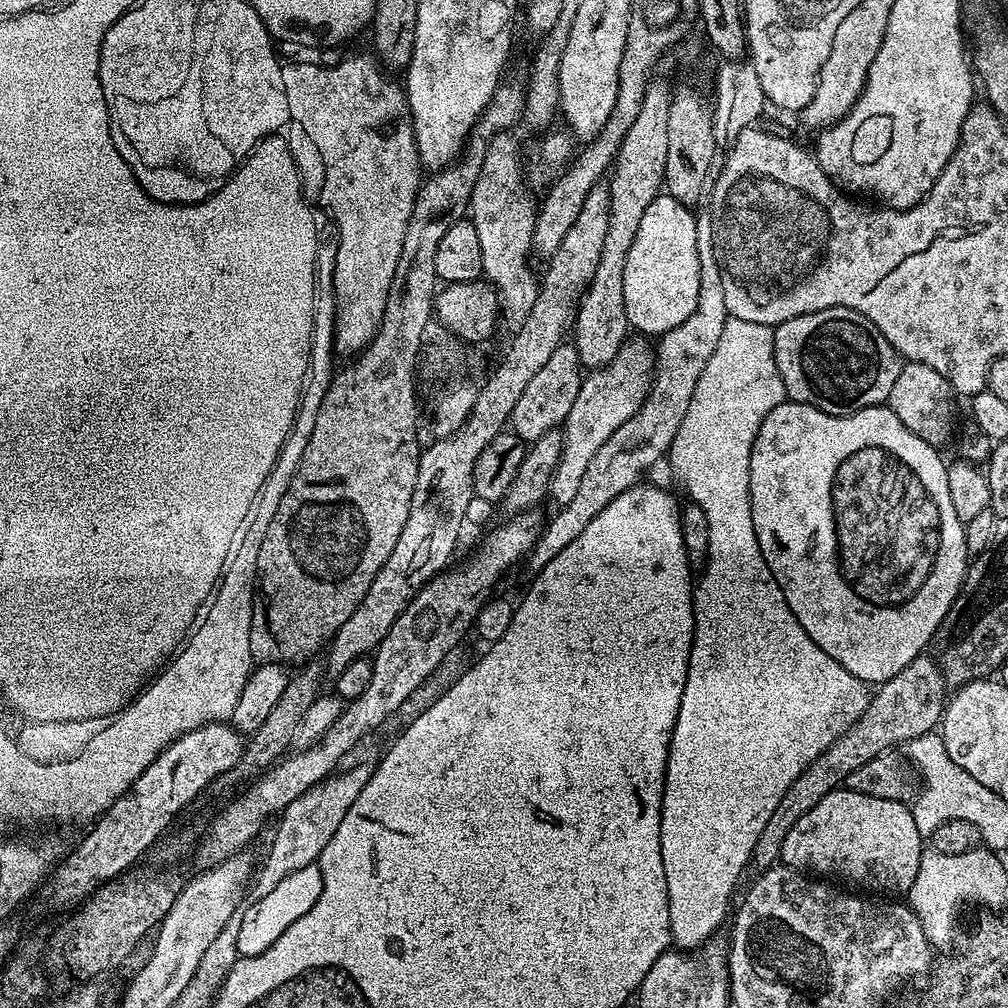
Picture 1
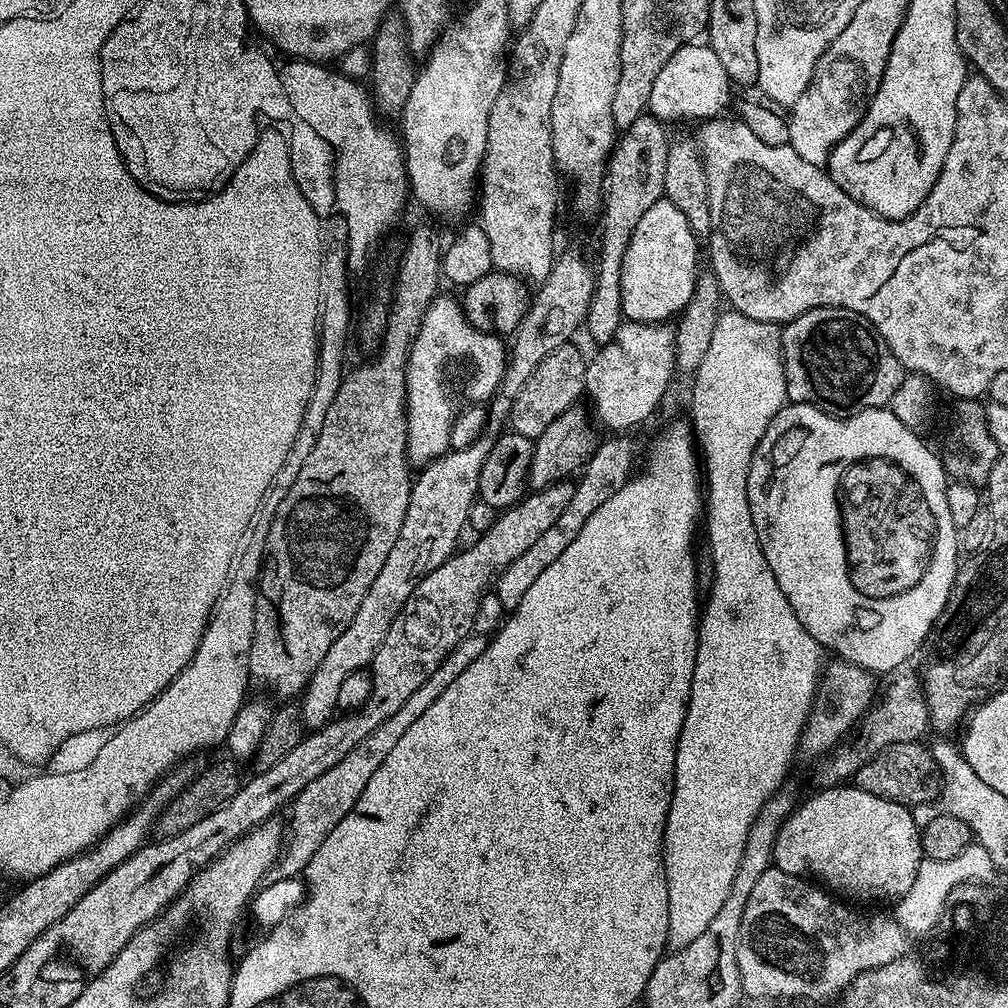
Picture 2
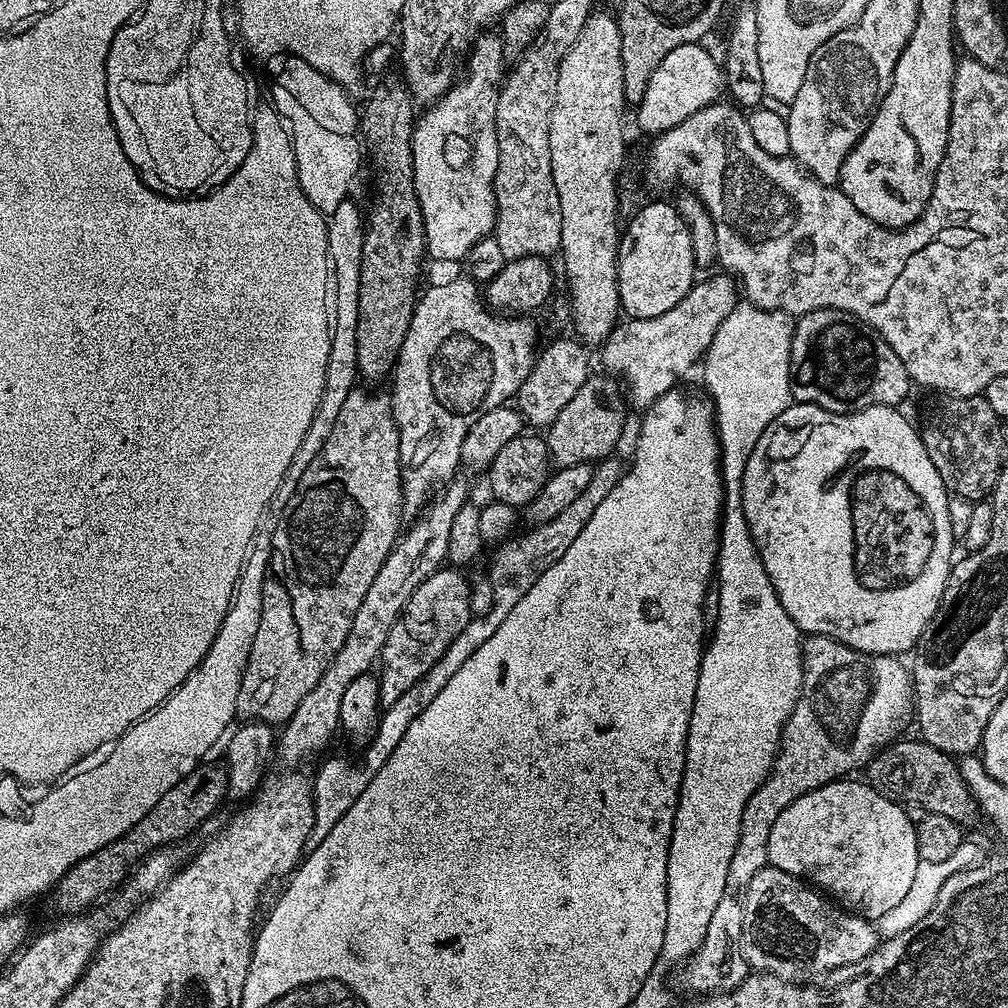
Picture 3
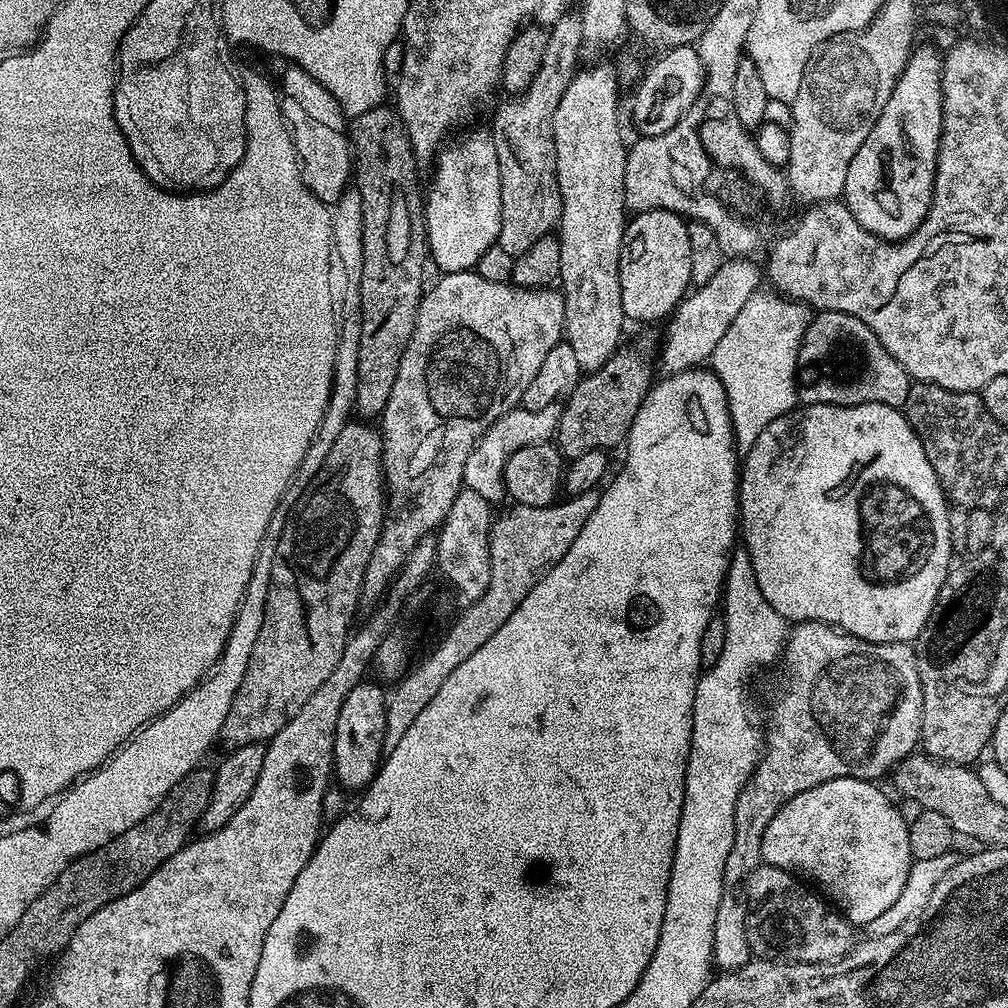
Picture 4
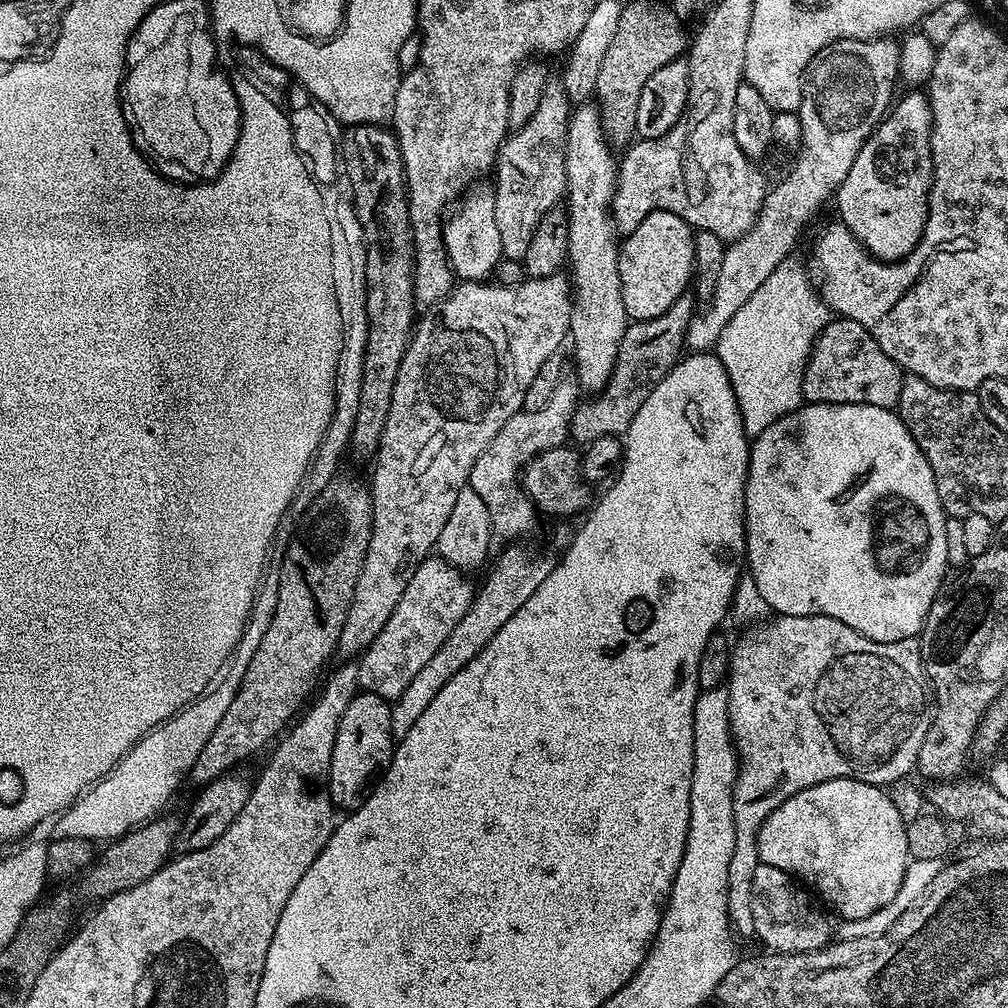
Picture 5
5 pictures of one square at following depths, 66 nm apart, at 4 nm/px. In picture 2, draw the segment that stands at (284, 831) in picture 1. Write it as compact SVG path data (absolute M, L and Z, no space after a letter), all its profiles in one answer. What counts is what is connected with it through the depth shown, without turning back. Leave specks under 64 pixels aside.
M475 634L459 643L443 660L442 666L418 690L410 694L410 698L397 713L392 714L382 726L375 730L374 734L370 734L369 738L364 739L358 746L350 750L350 753L346 754L333 769L320 774L299 792L296 799L293 800L290 810L292 818L290 826L288 825L286 830L284 853L281 853L273 867L265 874L262 881L264 886L276 884L280 880L299 877L307 869L310 858L318 852L322 843L330 836L330 832L357 804L371 775L382 766L382 762L386 760L391 750L394 750L399 739L406 734L407 730L410 730L411 726L414 726L414 722L418 718L422 718L422 714L426 714L426 710L442 696L442 691L446 690L450 683L454 682L454 679L458 678L459 674L462 674L462 671L466 670L482 654L485 643L485 637Z

